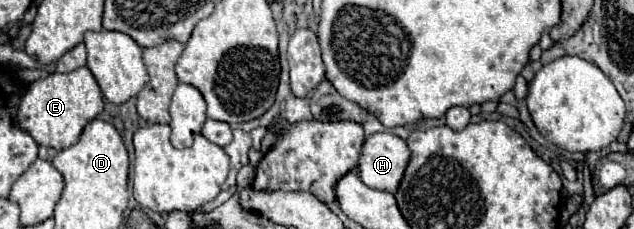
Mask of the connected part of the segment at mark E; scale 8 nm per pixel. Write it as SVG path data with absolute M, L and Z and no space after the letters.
M87 67L71 73L51 73L27 87L21 99L17 117L23 131L27 131L37 145L53 147L57 151L75 145L81 137L83 127L103 111L101 89Z

